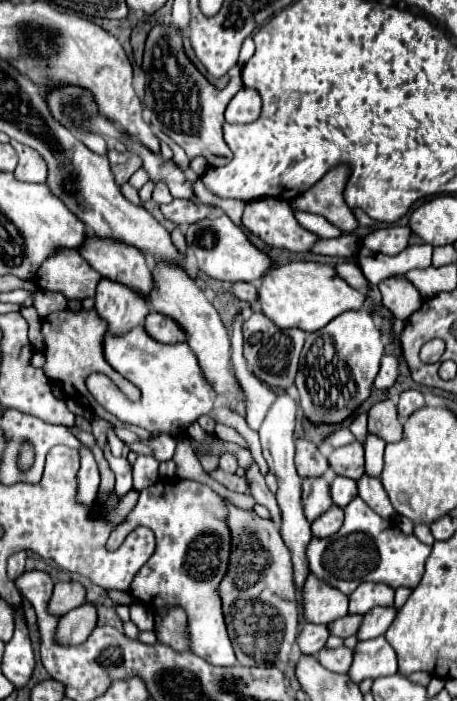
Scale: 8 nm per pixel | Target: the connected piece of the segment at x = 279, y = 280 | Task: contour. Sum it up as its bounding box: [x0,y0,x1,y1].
[259,261,367,333]

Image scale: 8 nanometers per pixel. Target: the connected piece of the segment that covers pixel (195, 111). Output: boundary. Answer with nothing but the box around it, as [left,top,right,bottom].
[143,23,243,167]

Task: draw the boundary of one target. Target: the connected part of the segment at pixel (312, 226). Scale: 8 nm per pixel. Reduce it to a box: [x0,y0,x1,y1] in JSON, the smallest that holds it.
[295,211,343,239]

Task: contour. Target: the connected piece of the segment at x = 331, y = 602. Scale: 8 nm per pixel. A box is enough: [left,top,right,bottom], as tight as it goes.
[301,571,349,623]

